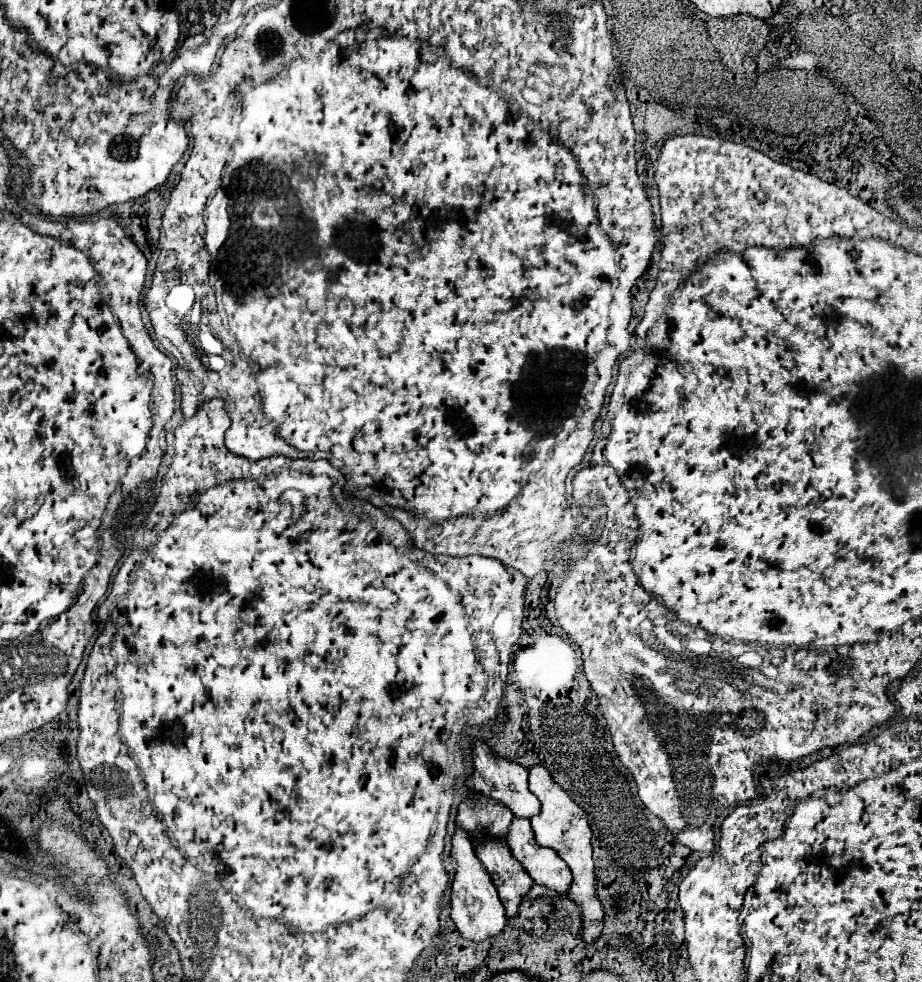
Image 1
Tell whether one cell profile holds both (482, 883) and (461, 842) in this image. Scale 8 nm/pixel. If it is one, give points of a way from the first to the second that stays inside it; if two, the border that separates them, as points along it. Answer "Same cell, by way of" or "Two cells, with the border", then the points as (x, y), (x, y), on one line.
Same cell, by way of (466, 865)

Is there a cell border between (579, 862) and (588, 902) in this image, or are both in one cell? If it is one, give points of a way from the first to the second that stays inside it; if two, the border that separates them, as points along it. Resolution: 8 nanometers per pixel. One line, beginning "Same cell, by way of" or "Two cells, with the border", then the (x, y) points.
Same cell, by way of (581, 882)

